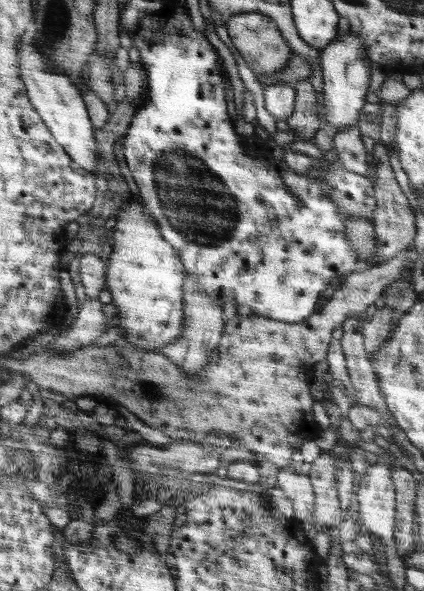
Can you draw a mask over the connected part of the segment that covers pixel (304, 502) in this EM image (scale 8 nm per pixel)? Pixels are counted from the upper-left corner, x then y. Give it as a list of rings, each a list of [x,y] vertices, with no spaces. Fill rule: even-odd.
[[[292,467],[280,468],[276,474],[279,489],[282,489],[293,503],[295,517],[307,520],[314,515],[313,507],[316,507],[316,493],[309,483],[307,475],[293,473]]]

